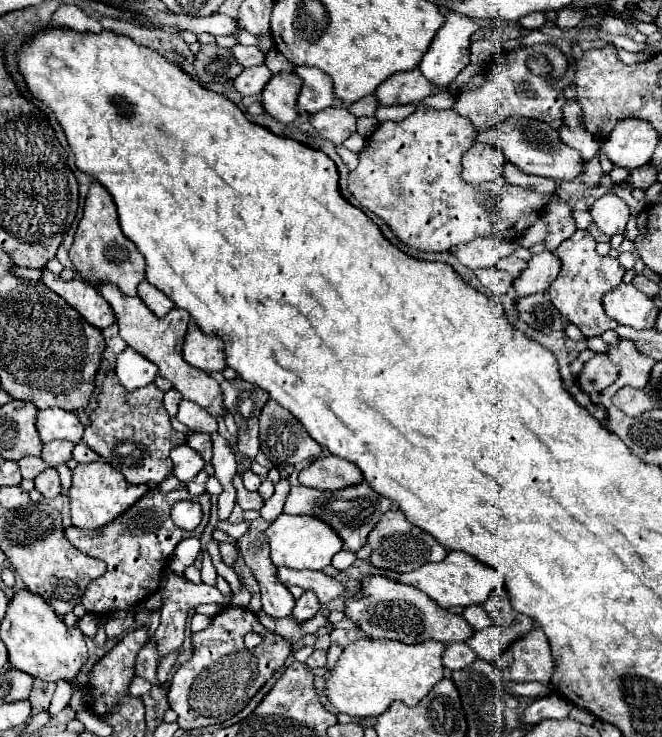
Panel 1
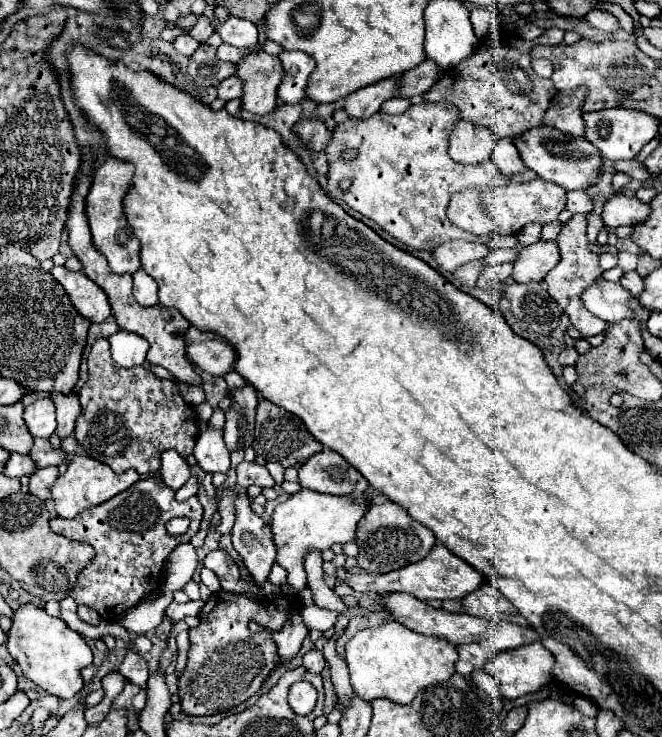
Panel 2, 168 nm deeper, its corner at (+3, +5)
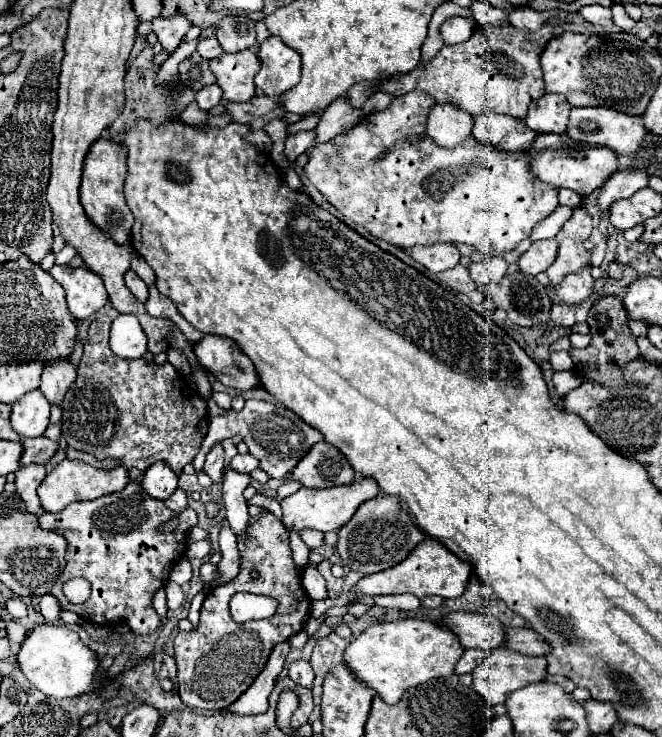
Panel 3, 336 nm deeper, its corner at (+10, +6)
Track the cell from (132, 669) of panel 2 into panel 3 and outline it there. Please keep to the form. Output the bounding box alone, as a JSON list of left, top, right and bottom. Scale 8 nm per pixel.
[38,593,62,621]

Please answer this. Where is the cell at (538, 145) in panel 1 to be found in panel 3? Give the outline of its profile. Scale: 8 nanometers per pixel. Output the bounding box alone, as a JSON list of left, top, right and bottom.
[530,133,618,195]

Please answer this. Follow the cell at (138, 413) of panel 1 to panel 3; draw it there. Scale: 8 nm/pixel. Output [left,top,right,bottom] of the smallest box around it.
[62,315,206,481]

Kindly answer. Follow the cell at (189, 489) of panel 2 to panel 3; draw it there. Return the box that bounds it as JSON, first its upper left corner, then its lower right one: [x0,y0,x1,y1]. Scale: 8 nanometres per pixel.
[164,489,188,515]

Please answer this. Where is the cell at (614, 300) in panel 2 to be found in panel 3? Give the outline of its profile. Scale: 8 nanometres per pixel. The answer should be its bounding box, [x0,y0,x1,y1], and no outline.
[550,267,594,305]

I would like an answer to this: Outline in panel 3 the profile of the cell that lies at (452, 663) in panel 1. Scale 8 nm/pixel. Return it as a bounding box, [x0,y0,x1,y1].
[456,649,488,675]

